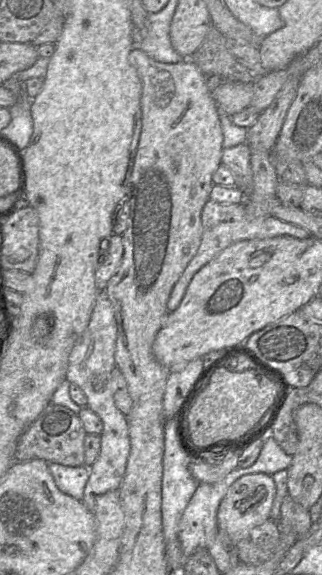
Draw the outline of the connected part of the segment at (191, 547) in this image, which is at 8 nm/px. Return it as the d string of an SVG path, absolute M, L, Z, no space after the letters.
M233 470L215 483L199 483L178 525L178 539L185 558L212 545L218 530L217 511L229 487L245 475Z

